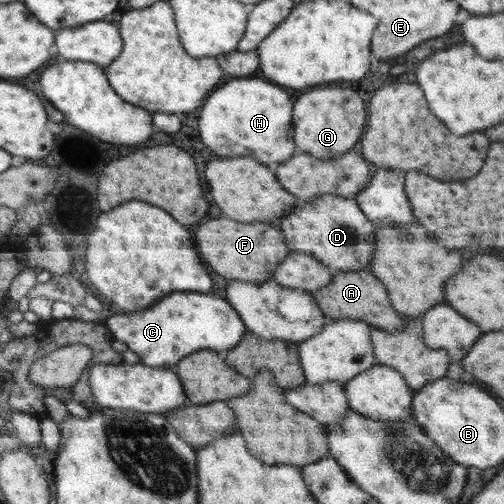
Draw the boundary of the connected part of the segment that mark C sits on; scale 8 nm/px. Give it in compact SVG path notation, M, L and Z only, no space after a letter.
M184 291L164 296L138 312L113 313L104 325L111 330L115 341L136 352L146 366L166 369L173 368L182 358L198 350L224 354L232 350L248 331L226 298L213 293Z

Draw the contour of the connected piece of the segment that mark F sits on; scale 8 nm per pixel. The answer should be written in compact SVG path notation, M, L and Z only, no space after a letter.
M230 218L205 219L196 230L196 250L206 266L224 278L246 280L262 285L273 278L278 264L290 251L280 228L266 222L234 222Z

